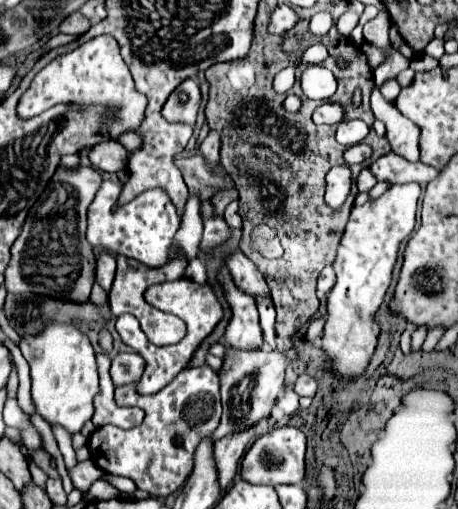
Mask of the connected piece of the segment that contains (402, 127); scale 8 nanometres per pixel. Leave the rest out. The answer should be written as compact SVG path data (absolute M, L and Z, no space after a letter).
M373 87L371 107L375 117L381 119L387 127L387 139L391 143L391 149L407 157L409 161L419 161L419 127L415 127L411 119L407 119L399 109L387 103L379 87Z

